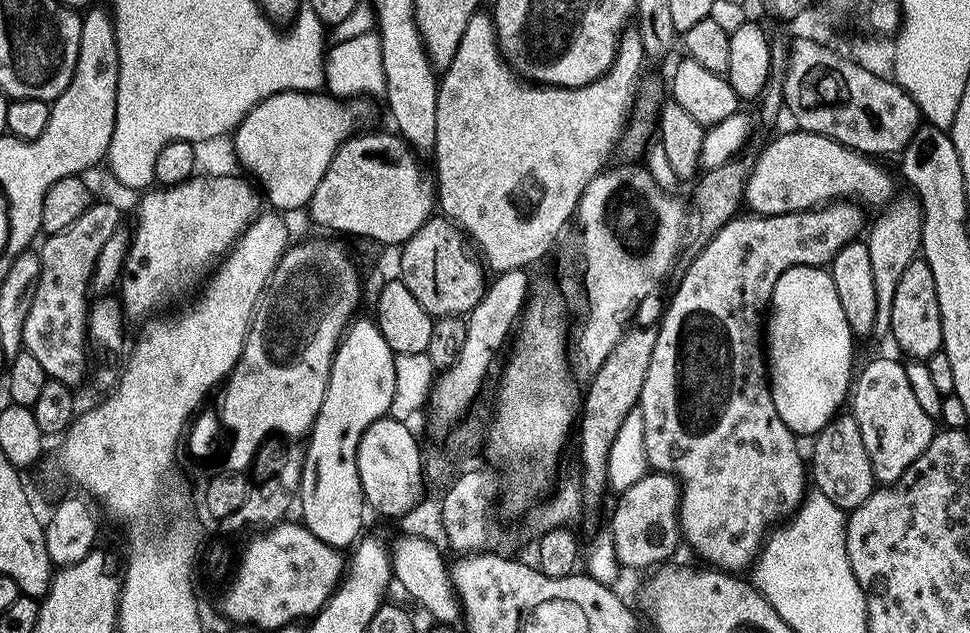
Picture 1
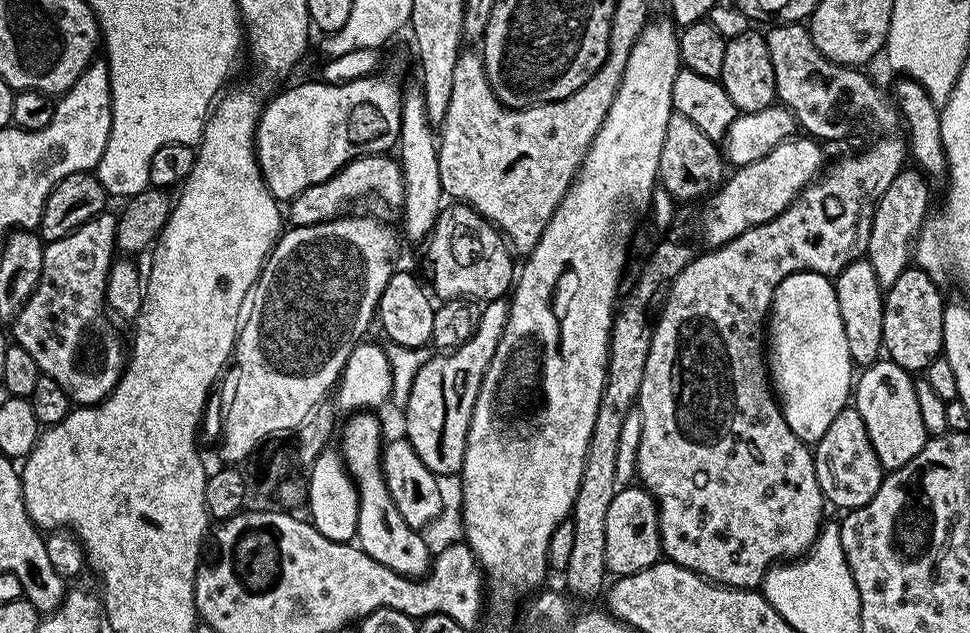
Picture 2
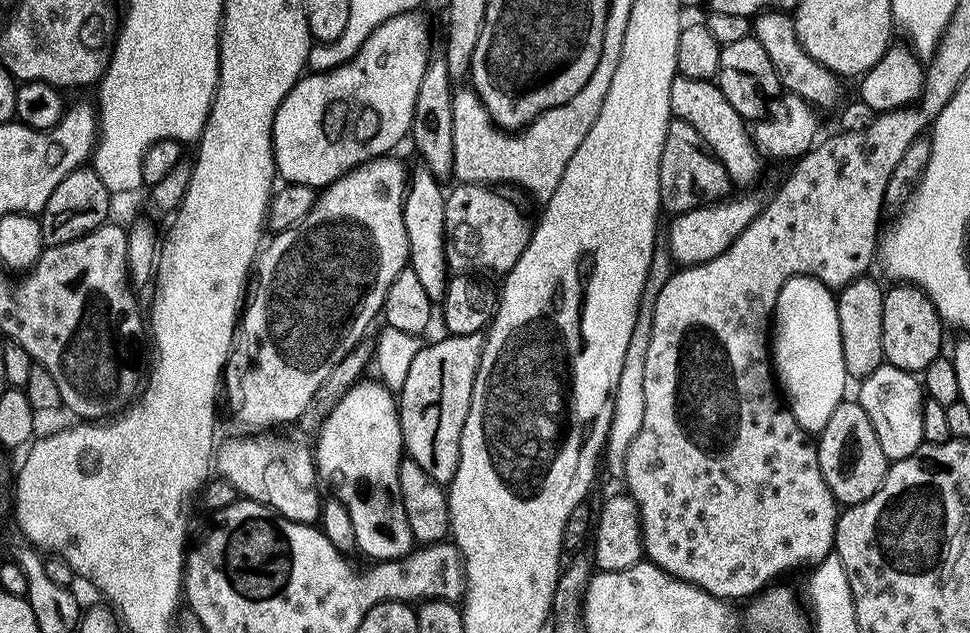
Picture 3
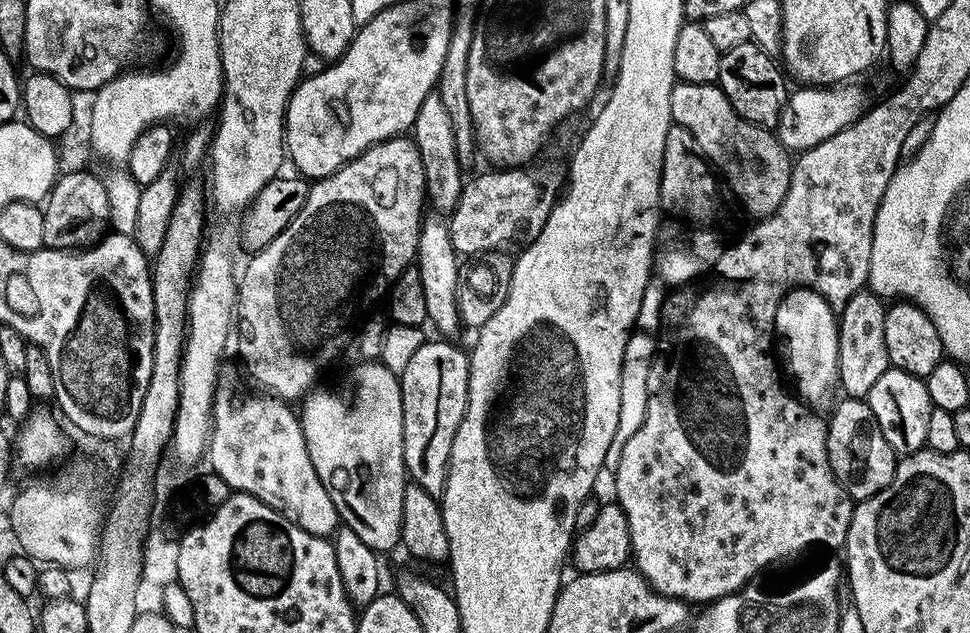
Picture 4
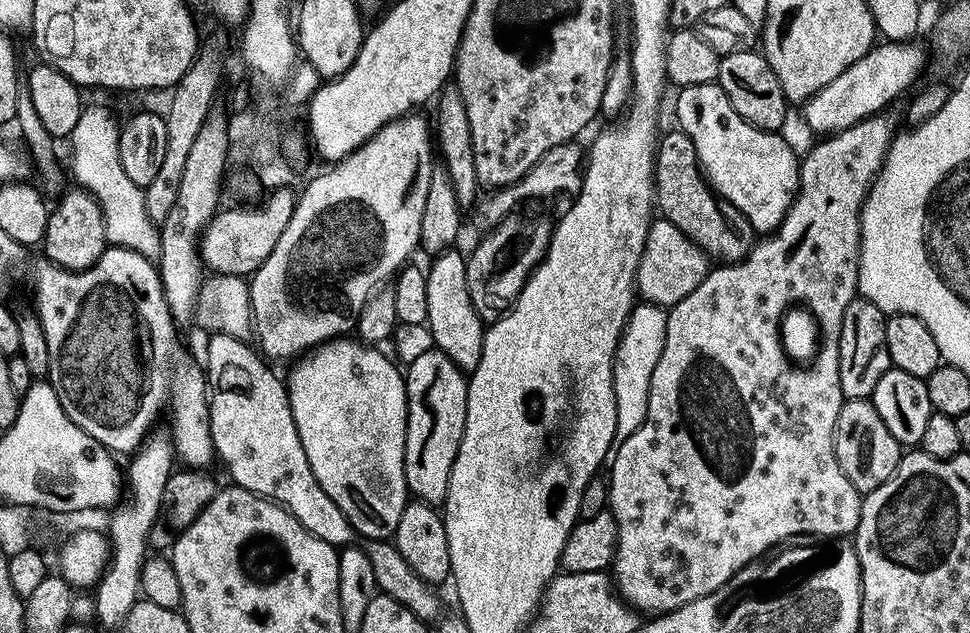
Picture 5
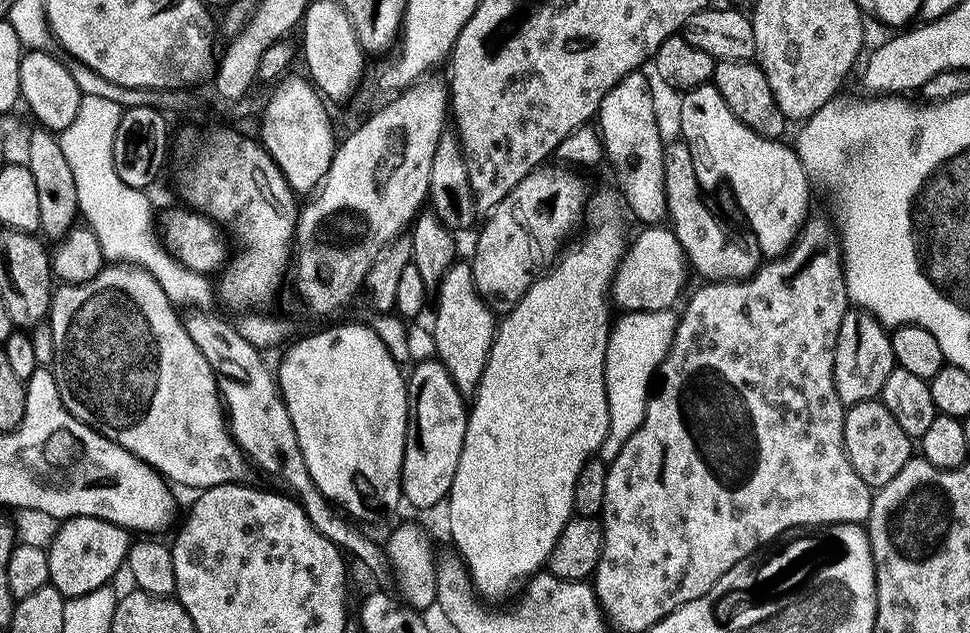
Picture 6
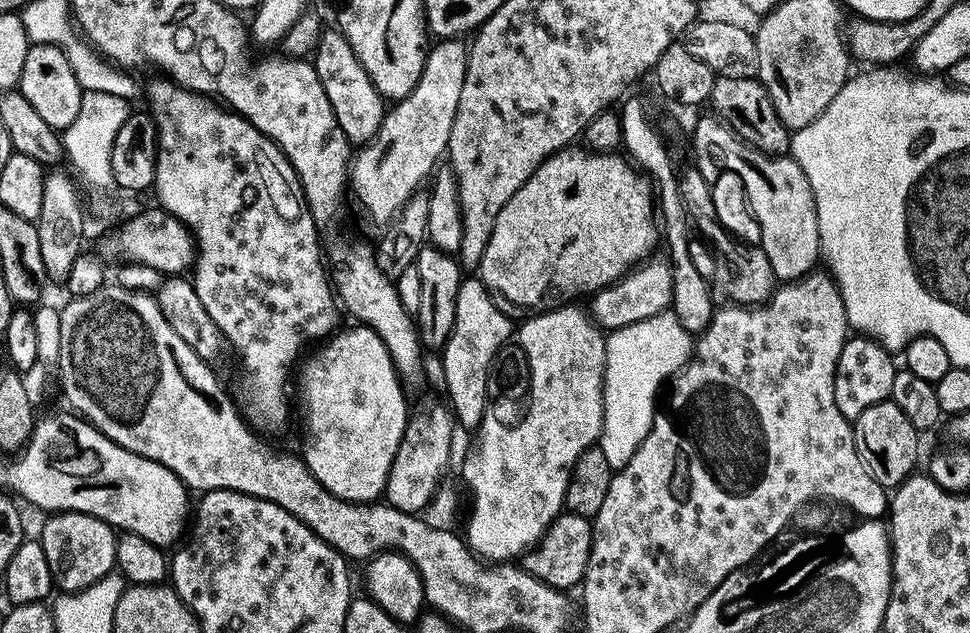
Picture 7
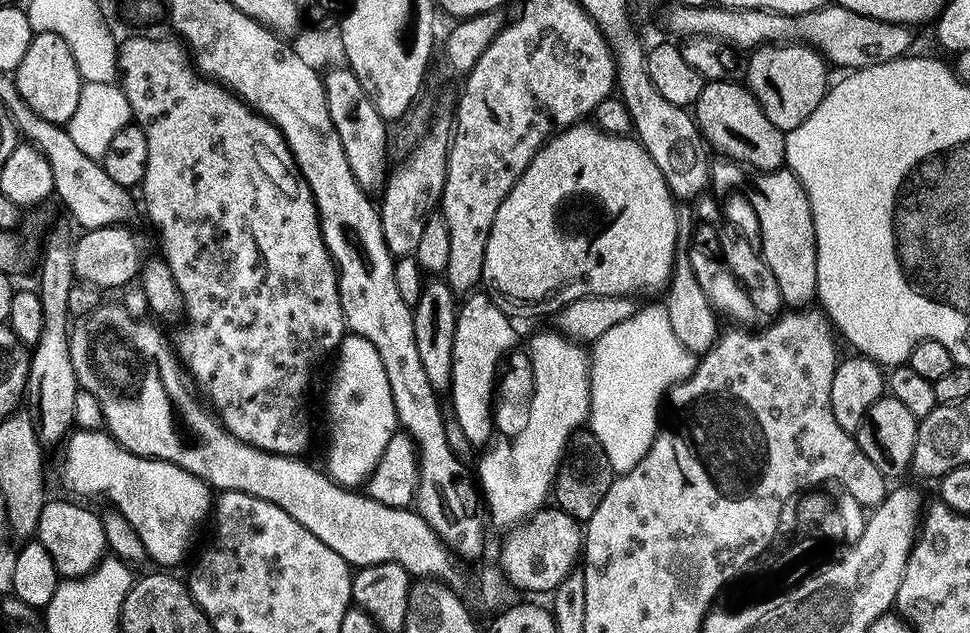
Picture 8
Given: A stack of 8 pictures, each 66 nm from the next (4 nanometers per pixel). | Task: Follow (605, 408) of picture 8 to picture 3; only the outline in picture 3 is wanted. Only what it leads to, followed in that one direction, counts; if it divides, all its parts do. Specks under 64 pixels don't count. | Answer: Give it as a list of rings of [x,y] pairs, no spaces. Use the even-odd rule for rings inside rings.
[[[658,250],[652,256],[652,265],[646,278],[644,293],[640,299],[640,317],[636,320],[634,334],[630,340],[630,346],[626,346],[626,362],[622,366],[622,374],[618,378],[616,394],[612,401],[612,421],[608,431],[606,445],[606,464],[616,475],[623,477],[625,470],[626,454],[630,450],[630,444],[642,428],[642,414],[644,413],[644,367],[646,366],[646,350],[650,346],[652,337],[652,307],[656,304],[658,294],[662,286],[672,277],[674,261],[667,251]]]

